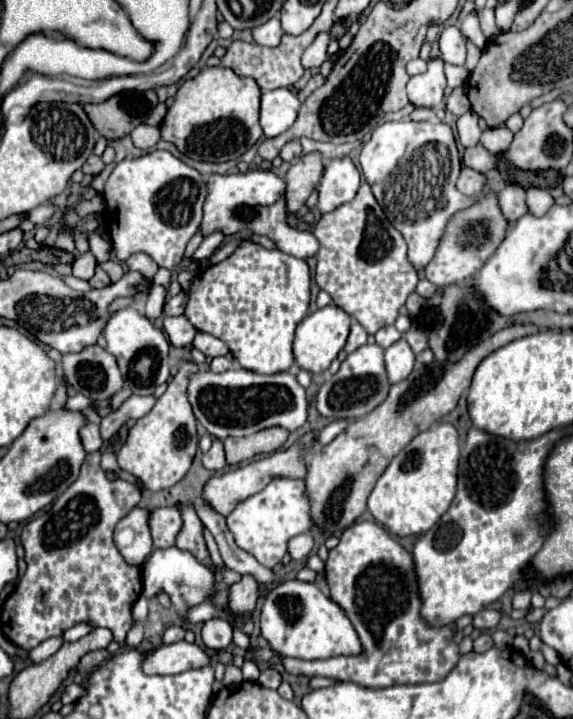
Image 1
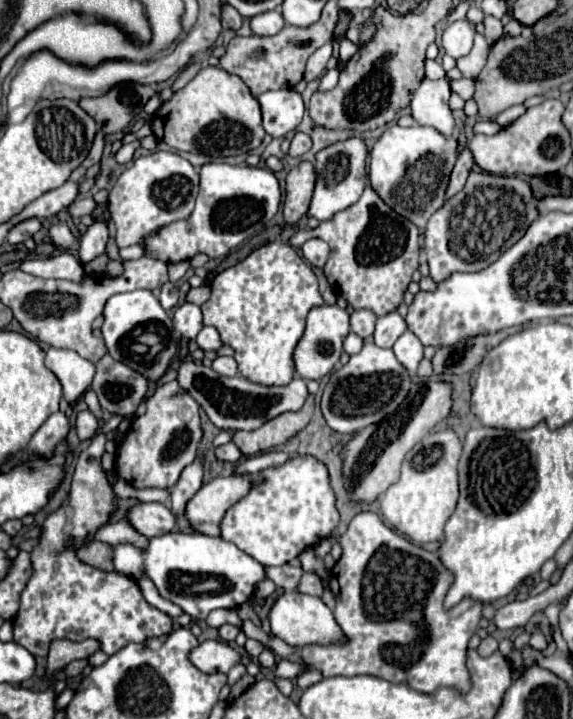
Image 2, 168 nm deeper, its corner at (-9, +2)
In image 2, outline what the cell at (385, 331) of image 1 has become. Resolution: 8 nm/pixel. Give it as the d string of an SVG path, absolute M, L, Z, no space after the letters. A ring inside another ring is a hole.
M392 312L390 316L380 316L376 320L376 332L374 342L382 348L392 348L394 342L406 332L406 322L398 312Z

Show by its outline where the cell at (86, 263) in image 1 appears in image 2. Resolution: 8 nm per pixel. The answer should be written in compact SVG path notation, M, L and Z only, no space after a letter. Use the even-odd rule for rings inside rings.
M94 222L86 234L80 240L80 262L88 264L92 262L96 256L104 254L106 250L106 242L108 242L108 226L104 222Z

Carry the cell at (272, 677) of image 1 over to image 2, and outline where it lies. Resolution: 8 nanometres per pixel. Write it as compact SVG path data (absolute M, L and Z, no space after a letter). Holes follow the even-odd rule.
M280 660L276 664L276 670L274 670L274 676L276 678L296 678L298 674L302 674L304 666L298 664L298 662L290 662L290 660Z

